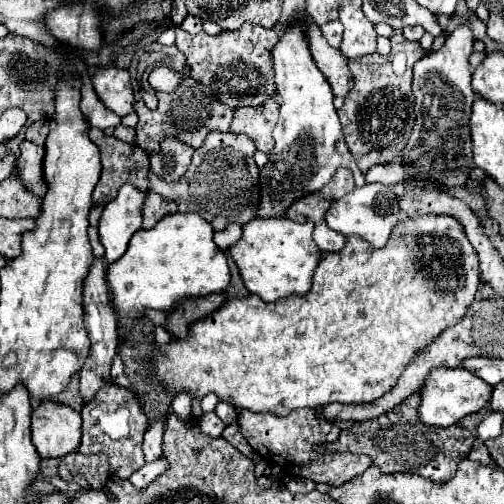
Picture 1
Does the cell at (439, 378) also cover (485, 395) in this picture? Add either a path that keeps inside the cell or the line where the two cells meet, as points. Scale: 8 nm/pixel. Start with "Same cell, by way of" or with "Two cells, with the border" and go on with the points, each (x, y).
Same cell, by way of (481, 390)

